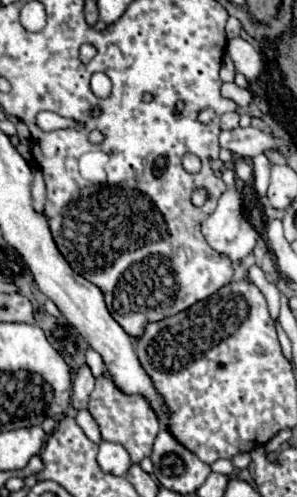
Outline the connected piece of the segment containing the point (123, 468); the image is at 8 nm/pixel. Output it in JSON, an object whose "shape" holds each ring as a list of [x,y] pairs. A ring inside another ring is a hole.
{"shape":[[[102,442],[100,452],[98,452],[98,464],[104,472],[124,476],[128,468],[132,466],[132,460],[126,452],[126,448],[118,442]]]}

